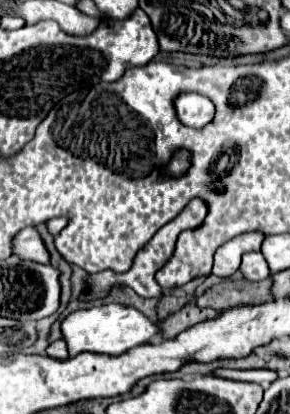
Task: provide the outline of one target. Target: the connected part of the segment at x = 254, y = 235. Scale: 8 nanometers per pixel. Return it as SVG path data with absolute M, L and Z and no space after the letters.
M249 232L249 234L241 234L239 238L233 238L221 244L213 256L213 274L219 278L229 278L233 272L237 272L241 264L241 256L245 252L261 250L263 238L265 234L261 232Z

